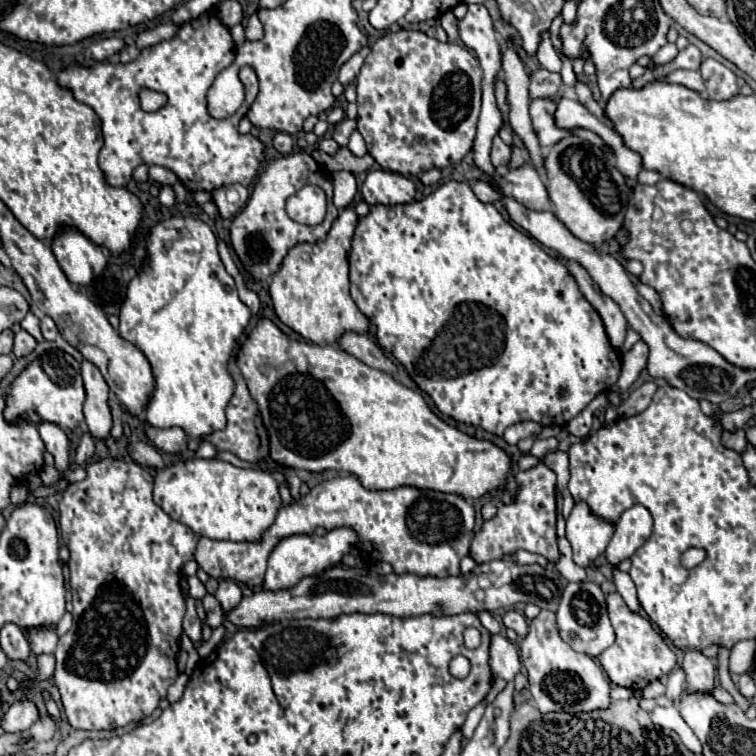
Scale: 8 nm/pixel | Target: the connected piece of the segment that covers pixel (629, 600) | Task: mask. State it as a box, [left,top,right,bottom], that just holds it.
[614,567,640,613]

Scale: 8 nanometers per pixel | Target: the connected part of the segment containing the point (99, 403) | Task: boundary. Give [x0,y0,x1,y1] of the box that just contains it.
[82,361,112,441]

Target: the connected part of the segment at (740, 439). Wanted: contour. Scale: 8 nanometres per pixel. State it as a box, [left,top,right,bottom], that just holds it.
[722,429,746,453]

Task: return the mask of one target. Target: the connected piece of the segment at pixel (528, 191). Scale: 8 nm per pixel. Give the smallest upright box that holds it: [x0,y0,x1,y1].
[500,165,550,211]

